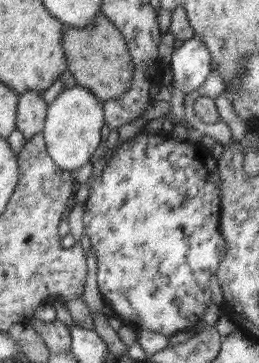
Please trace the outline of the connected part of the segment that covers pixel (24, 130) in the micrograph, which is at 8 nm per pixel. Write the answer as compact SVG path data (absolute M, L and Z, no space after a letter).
M29 91L18 95L16 129L30 139L41 133L45 127L47 104L42 98L42 93Z

